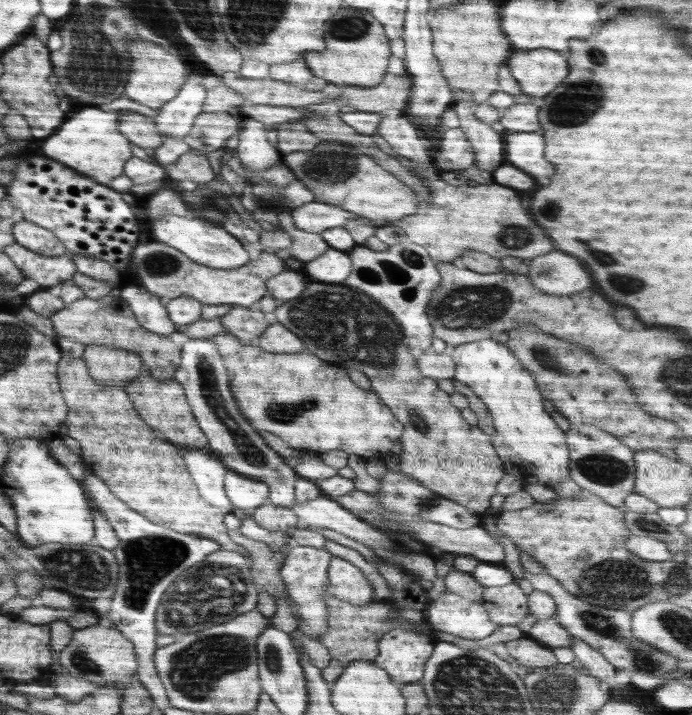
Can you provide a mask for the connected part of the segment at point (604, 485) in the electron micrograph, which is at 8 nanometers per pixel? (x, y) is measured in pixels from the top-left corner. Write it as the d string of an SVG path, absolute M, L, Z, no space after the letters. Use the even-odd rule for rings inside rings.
M593 424L571 425L565 435L569 448L569 477L582 490L595 492L610 506L624 508L625 498L634 492L635 487L635 452L622 439Z

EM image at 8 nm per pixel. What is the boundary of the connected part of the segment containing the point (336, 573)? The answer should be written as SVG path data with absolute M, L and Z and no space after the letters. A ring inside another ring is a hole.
M333 556L327 575L330 593L334 598L360 607L374 602L374 591L364 573L351 562Z

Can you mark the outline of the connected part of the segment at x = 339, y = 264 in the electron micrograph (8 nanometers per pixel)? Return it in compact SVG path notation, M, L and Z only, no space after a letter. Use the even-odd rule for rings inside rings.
M329 248L318 259L306 263L304 274L312 281L343 283L351 273L352 263L344 251Z

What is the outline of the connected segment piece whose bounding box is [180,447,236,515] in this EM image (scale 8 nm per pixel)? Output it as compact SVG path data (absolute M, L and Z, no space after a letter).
M186 447L180 448L180 450L184 450L182 458L186 462L186 468L188 468L200 496L208 504L218 506L218 509L221 509L225 515L233 514L236 508L230 502L223 485L227 466L220 460L216 460L216 456L210 456L209 450Z

